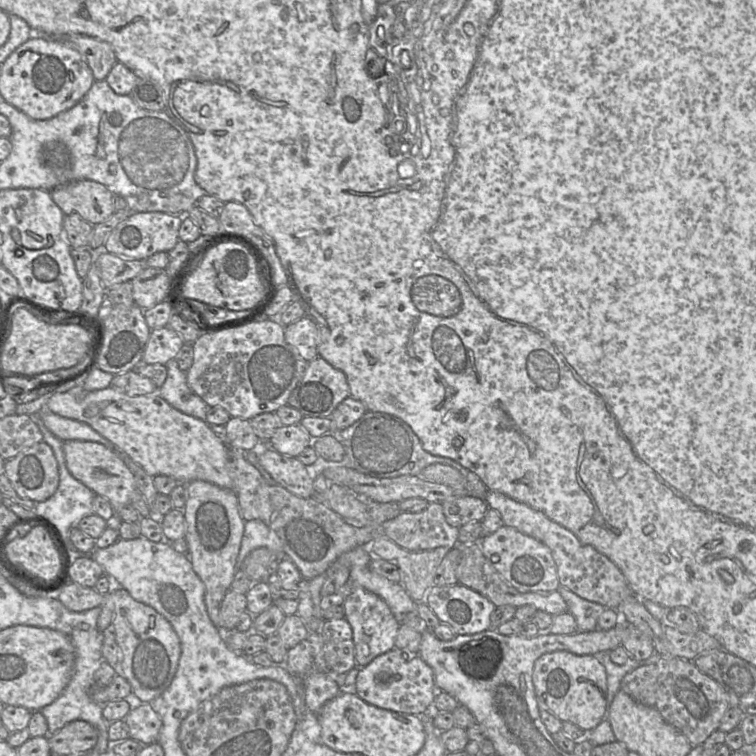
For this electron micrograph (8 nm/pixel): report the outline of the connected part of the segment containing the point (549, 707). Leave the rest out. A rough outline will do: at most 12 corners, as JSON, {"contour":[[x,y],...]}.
{"contour":[[555,651],[532,674],[539,711],[584,731],[606,718],[594,655]]}

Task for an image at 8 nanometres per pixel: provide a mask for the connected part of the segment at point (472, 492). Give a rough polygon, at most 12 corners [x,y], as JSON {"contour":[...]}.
{"contour":[[366,411],[332,431],[345,466],[373,478],[418,476],[441,463],[486,497],[474,472],[425,451],[396,416]]}

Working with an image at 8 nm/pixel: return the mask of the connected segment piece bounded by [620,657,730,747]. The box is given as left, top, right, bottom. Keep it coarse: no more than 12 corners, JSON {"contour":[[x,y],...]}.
{"contour":[[662,657],[620,690],[693,747],[718,729],[726,690],[693,661]]}

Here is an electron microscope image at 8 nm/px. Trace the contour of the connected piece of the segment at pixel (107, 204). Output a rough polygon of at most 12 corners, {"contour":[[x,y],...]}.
{"contour":[[71,181],[50,194],[64,215],[92,225],[115,212],[114,194],[96,181]]}

